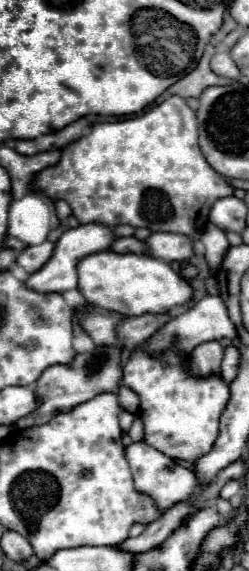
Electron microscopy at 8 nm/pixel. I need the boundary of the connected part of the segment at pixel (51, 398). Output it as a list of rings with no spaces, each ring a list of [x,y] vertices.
[[[96,346],[92,352],[86,354],[78,354],[74,358],[74,362],[70,366],[50,366],[46,368],[40,378],[36,380],[36,388],[34,388],[34,396],[38,402],[38,408],[20,418],[16,422],[16,428],[30,428],[30,426],[40,426],[48,420],[52,420],[52,416],[56,412],[68,412],[74,406],[78,406],[80,402],[86,402],[90,398],[94,398],[96,394],[102,392],[118,392],[118,384],[120,384],[120,356],[122,356],[122,348],[114,348],[114,346]]]

